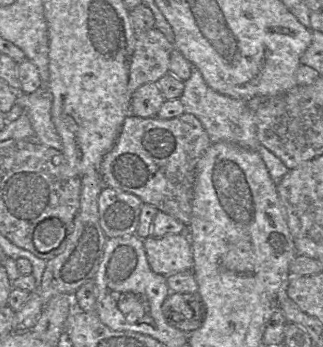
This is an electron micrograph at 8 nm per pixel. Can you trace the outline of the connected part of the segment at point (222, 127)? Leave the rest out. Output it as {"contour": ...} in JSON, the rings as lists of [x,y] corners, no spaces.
{"contour":[[[196,68],[192,69],[190,78],[184,84],[184,91],[179,100],[185,113],[193,115],[200,121],[211,144],[227,142],[258,152],[260,143],[256,133],[255,112],[265,98],[252,98],[247,101],[222,95],[205,83],[200,71]]]}

